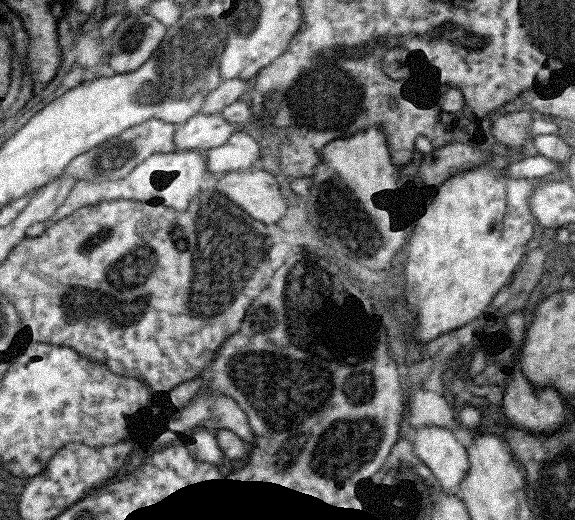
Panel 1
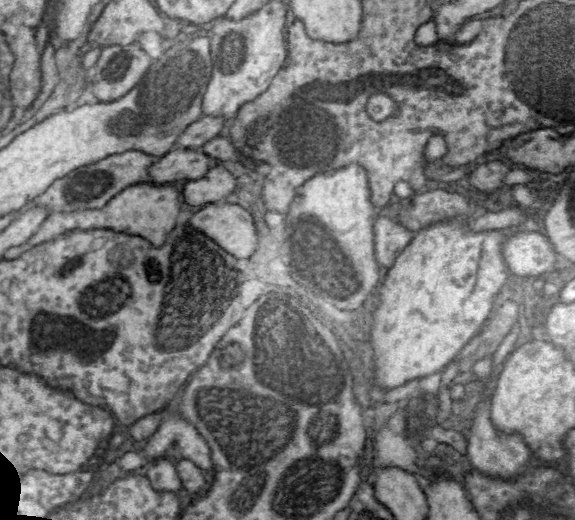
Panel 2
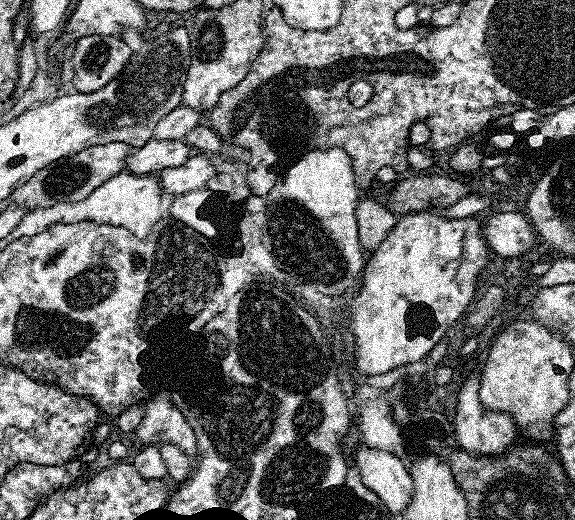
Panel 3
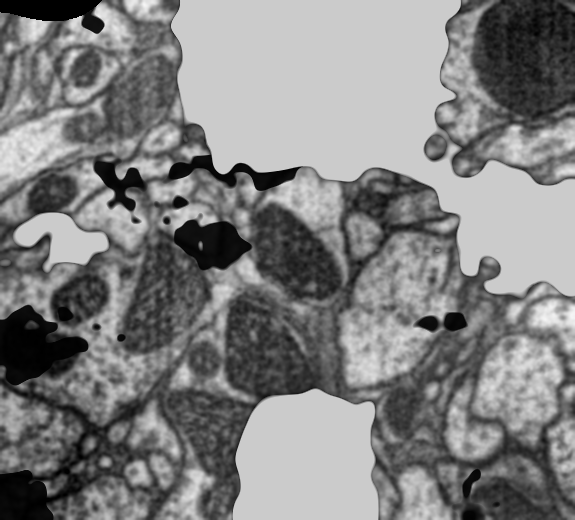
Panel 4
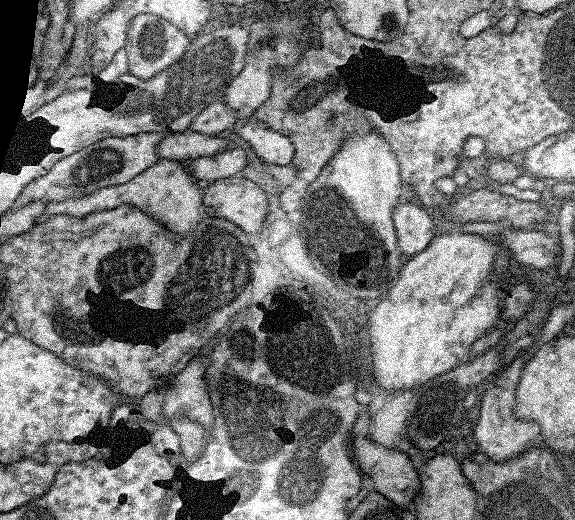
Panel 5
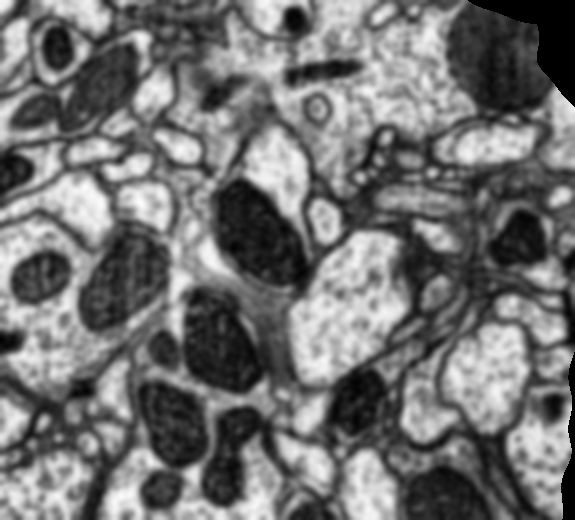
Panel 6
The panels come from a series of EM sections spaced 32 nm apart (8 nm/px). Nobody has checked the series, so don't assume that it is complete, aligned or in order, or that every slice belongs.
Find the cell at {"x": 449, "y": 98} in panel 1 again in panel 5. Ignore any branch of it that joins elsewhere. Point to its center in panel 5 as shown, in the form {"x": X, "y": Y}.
{"x": 474, "y": 147}

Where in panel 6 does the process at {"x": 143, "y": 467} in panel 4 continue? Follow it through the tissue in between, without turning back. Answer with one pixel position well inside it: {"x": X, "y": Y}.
{"x": 87, "y": 442}

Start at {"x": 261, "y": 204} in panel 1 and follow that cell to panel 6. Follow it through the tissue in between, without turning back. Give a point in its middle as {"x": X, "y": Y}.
{"x": 149, "y": 203}

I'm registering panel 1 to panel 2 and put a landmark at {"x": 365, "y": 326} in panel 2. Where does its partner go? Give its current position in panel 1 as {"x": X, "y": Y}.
{"x": 393, "y": 284}

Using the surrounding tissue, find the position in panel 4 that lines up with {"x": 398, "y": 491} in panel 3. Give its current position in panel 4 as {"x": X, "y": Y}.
{"x": 387, "y": 504}

